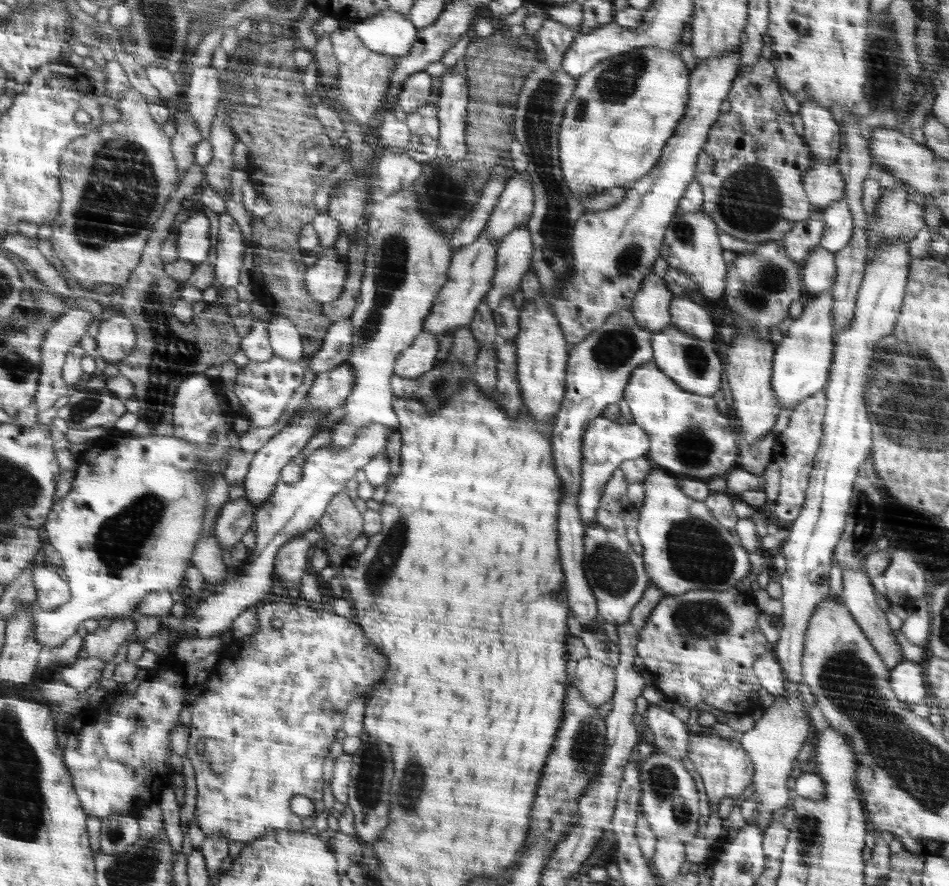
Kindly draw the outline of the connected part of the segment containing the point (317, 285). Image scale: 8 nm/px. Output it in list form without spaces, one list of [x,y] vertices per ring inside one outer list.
[[[333,246],[316,253],[318,260],[307,269],[307,288],[314,300],[332,302],[345,290],[350,272]]]

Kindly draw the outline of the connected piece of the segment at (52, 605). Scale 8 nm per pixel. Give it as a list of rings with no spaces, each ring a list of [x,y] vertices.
[[[56,566],[36,569],[36,587],[38,588],[38,604],[41,610],[53,611],[70,603],[73,598],[69,581],[63,570]]]

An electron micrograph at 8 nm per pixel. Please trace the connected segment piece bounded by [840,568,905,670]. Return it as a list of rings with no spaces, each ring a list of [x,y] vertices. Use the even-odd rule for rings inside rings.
[[[846,568],[842,574],[844,590],[840,597],[841,600],[851,610],[851,614],[855,617],[855,620],[862,626],[863,632],[868,636],[871,644],[877,650],[887,668],[889,670],[895,668],[898,664],[905,661],[905,657],[904,654],[901,654],[903,651],[900,648],[900,643],[894,637],[894,631],[888,625],[886,613],[876,603],[877,593],[872,587],[871,578],[867,576],[864,570],[854,572],[854,570]]]

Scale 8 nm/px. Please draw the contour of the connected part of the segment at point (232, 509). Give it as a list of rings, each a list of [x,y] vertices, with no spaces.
[[[240,497],[230,501],[217,521],[217,532],[225,555],[234,551],[236,544],[241,543],[246,533],[255,525],[255,508],[248,497]]]

